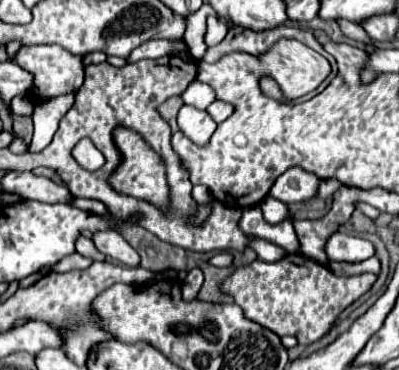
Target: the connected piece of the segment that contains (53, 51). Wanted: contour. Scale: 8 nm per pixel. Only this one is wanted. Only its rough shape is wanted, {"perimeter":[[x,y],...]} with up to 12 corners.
{"perimeter":[[60,45],[22,47],[16,63],[34,73],[36,99],[76,93],[82,57]]}

